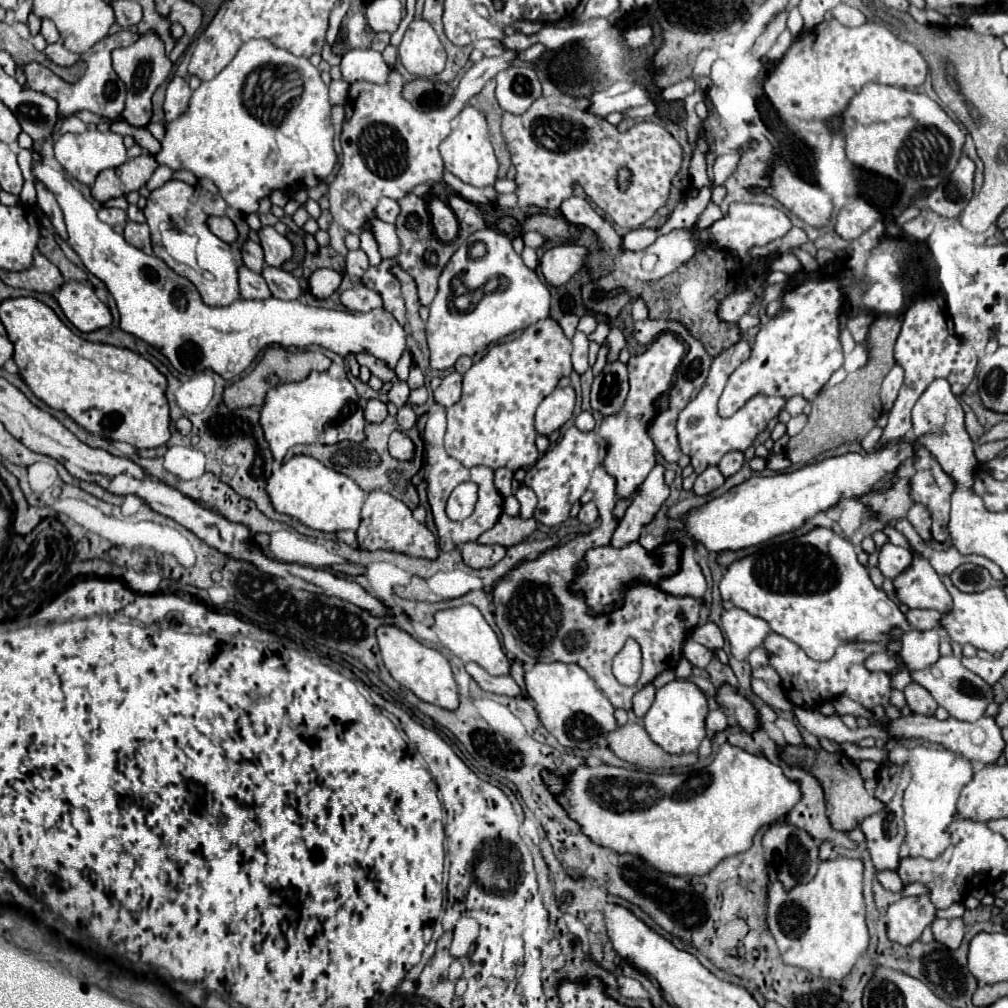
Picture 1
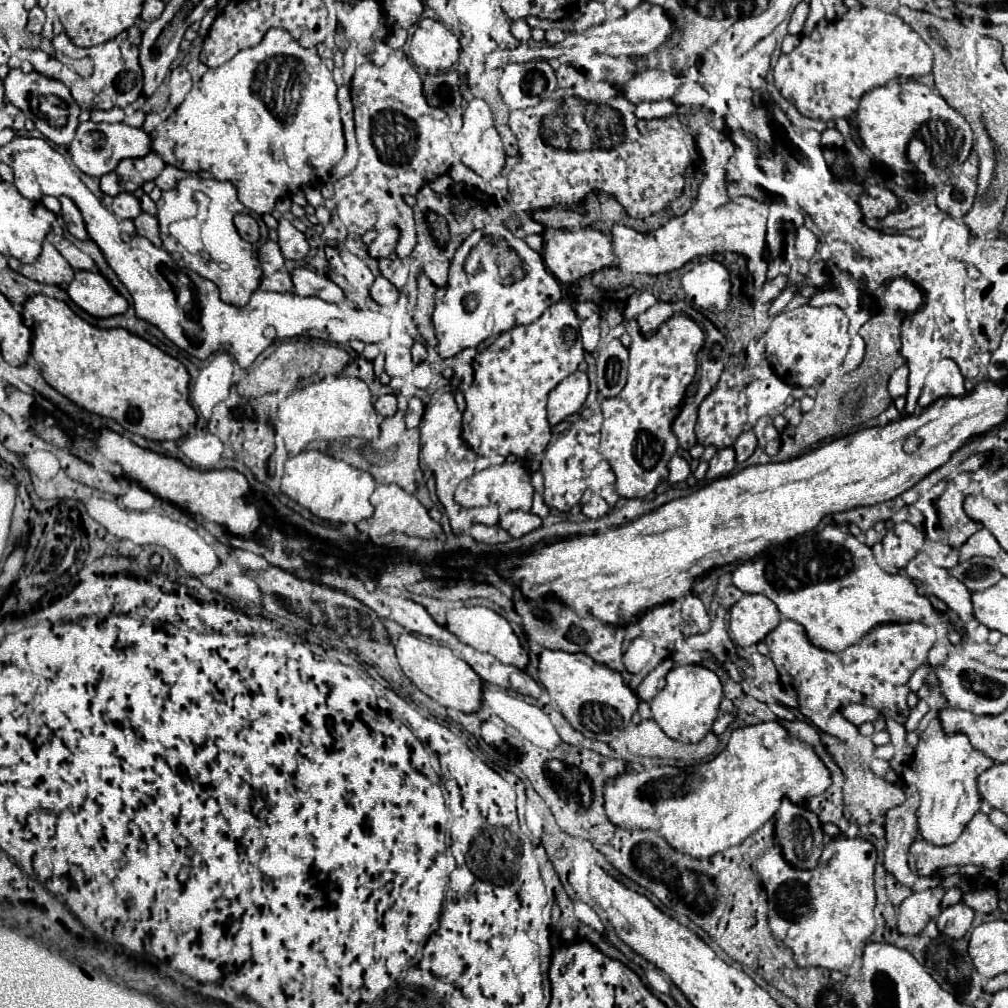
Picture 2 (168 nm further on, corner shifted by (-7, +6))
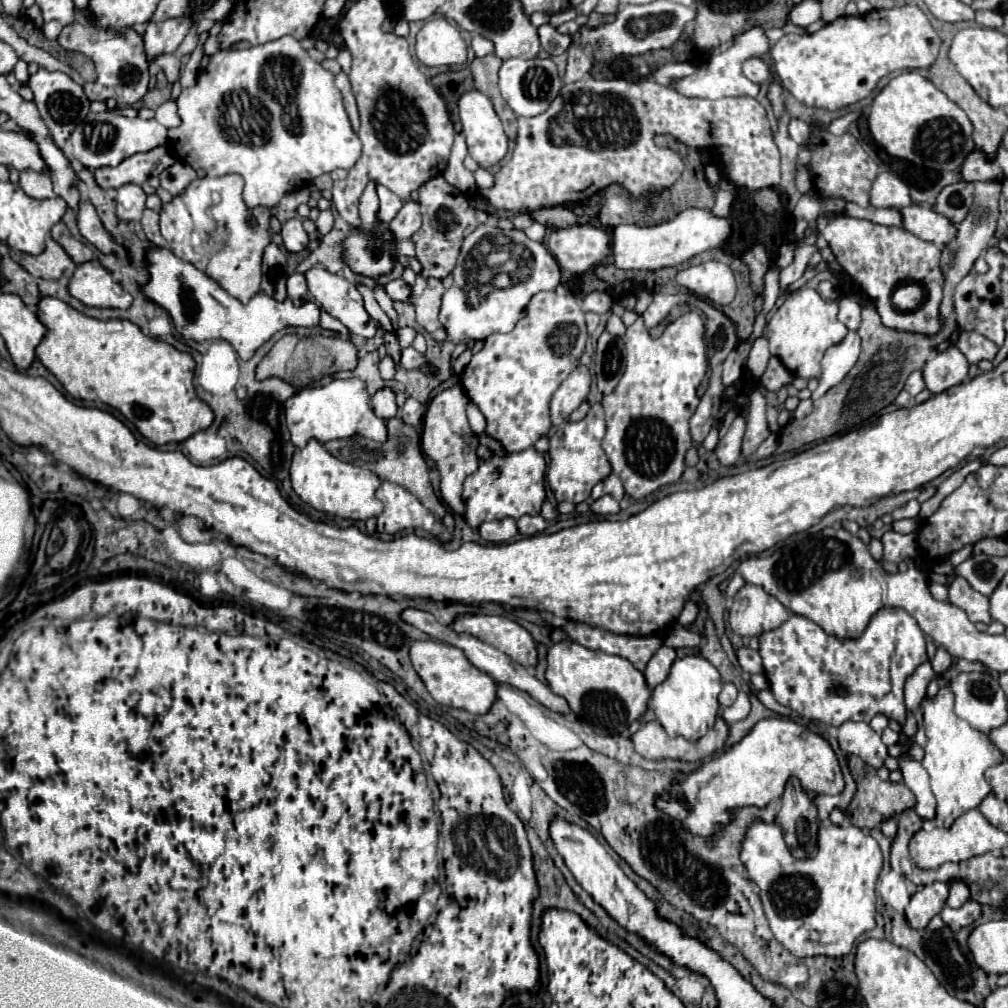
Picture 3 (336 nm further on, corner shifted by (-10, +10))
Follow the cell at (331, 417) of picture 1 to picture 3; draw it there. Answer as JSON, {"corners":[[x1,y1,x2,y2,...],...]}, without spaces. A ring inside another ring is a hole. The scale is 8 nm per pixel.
{"corners":[[360,378,332,380,330,384,320,388,306,388,288,398,284,408,292,442,298,448,304,448,310,438,316,438,322,444,350,436,364,436,376,442,384,442,384,438,388,438,386,422,382,418,376,418,370,406,370,394,366,392,366,384]]}

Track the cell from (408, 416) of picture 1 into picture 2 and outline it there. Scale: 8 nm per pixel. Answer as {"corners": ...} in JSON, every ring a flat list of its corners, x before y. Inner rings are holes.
{"corners":[[413,396,413,398,409,398,409,408,407,408,407,426,409,428,419,428,421,426,421,418,423,418,425,410,425,405,423,402,417,398,417,396]]}

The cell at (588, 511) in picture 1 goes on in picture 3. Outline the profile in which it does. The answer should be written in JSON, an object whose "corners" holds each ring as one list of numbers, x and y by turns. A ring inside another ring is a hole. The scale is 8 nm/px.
{"corners":[[602,496,592,504,592,510,596,514,600,514,600,516,612,516,612,514,620,512,620,506,612,496]]}

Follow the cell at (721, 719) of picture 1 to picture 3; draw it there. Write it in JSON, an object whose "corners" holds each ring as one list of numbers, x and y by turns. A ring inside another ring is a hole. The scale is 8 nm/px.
{"corners":[[724,684,724,688,722,688,722,692,720,692,720,696,718,696,718,700,720,700,720,706,722,708,728,708,734,700,736,700,736,694,738,694,738,690,736,690,736,686,734,684]]}

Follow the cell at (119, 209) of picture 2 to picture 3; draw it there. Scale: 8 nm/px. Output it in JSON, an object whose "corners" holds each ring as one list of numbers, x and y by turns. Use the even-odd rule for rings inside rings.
{"corners":[[124,184,116,196,116,216,122,222,136,222,142,218,146,204,146,192,138,184]]}

